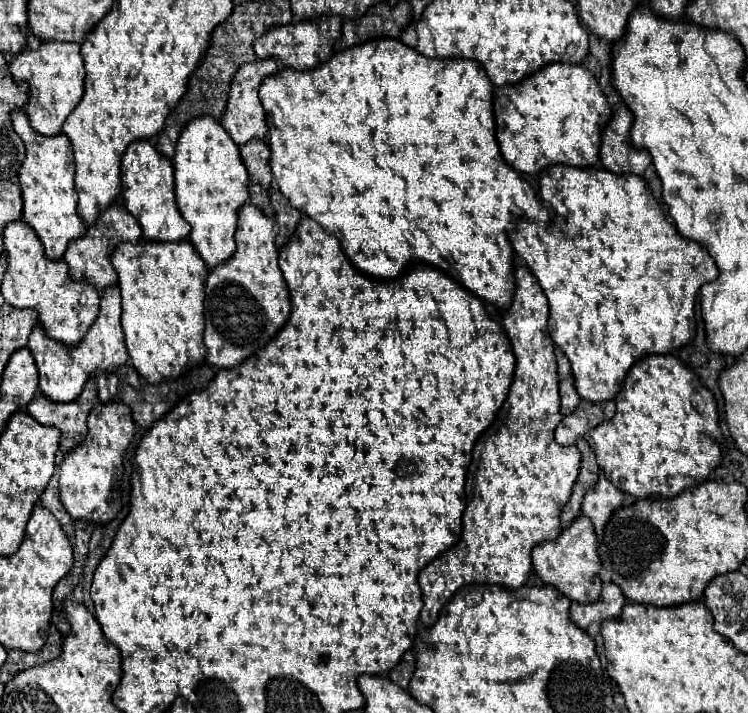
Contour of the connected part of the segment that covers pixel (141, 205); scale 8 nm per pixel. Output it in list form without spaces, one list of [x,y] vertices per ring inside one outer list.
[[[138,139],[126,149],[120,169],[122,169],[120,179],[124,207],[138,219],[144,239],[154,241],[180,241],[182,237],[188,239],[190,225],[182,219],[174,201],[174,175],[170,159],[158,155],[158,151],[152,147],[148,139]]]

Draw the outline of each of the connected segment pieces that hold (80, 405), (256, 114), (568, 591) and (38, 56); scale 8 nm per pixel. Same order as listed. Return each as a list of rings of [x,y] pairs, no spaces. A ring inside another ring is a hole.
[[[90,377],[78,399],[74,399],[70,403],[54,403],[52,399],[46,399],[46,395],[38,393],[30,401],[30,407],[26,407],[26,409],[42,425],[54,425],[60,429],[60,433],[62,433],[60,449],[62,449],[62,453],[66,453],[84,441],[86,431],[88,431],[86,419],[94,405],[96,395],[98,395],[96,381],[94,381],[94,377]]]
[[[270,57],[256,59],[254,63],[242,63],[242,67],[238,67],[238,71],[234,75],[234,83],[230,83],[230,97],[228,97],[228,103],[226,103],[226,111],[224,111],[224,115],[220,119],[220,123],[230,133],[230,137],[234,139],[236,145],[242,145],[242,143],[246,143],[250,139],[266,139],[268,125],[266,125],[264,107],[262,107],[260,97],[258,97],[258,87],[260,87],[262,77],[272,75],[278,69],[280,69],[278,61],[270,59]]]
[[[580,515],[566,527],[562,527],[558,539],[544,541],[532,549],[532,565],[538,577],[546,583],[562,591],[568,599],[580,603],[592,603],[598,599],[602,581],[600,581],[600,557],[596,553],[598,543],[594,535],[594,527],[590,519]]]
[[[42,41],[36,51],[26,47],[12,57],[10,73],[16,81],[28,81],[30,85],[26,115],[30,117],[32,127],[42,135],[58,135],[64,119],[74,111],[84,95],[84,61],[80,57],[80,45]]]

